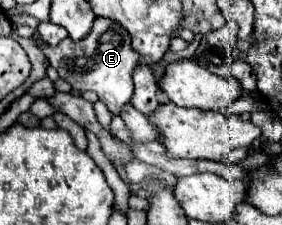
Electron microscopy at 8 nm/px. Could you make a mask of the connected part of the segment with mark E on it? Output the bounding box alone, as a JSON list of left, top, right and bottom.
[44,18,140,114]

